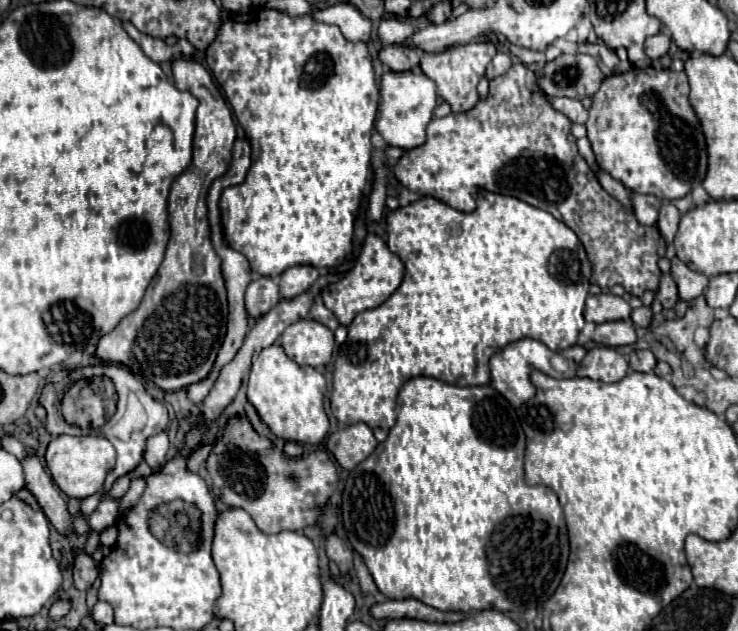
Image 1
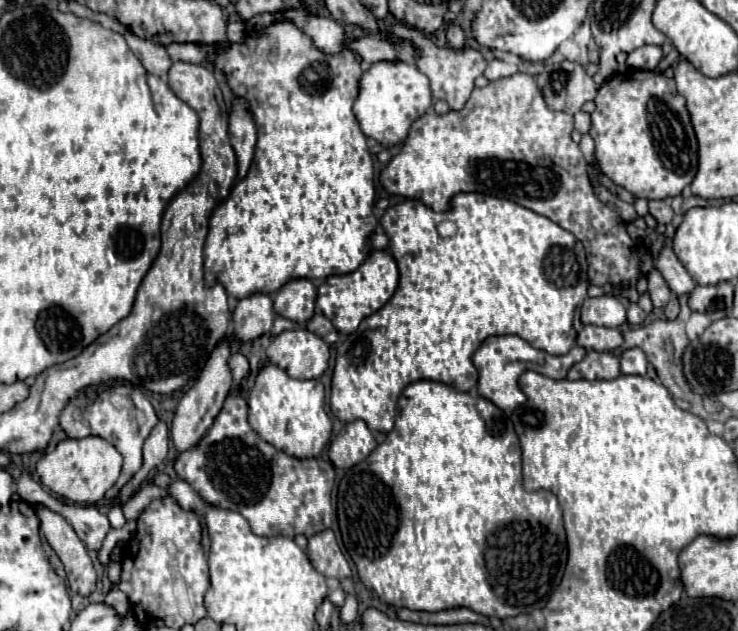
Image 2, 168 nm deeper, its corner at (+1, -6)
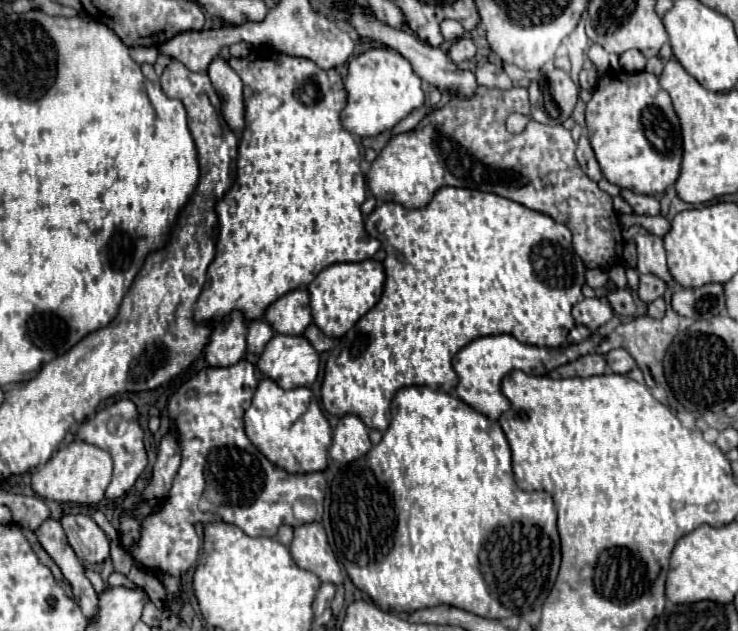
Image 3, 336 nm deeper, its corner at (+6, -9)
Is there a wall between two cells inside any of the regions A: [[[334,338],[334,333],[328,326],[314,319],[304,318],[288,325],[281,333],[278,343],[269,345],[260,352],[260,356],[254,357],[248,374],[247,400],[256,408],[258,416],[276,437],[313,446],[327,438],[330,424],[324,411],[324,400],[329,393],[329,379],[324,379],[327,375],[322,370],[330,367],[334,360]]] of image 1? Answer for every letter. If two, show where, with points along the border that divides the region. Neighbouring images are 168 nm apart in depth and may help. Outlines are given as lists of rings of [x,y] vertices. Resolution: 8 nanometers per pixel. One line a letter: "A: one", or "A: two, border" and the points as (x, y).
A: two, border (278, 342), (283, 350), (299, 364), (322, 369)

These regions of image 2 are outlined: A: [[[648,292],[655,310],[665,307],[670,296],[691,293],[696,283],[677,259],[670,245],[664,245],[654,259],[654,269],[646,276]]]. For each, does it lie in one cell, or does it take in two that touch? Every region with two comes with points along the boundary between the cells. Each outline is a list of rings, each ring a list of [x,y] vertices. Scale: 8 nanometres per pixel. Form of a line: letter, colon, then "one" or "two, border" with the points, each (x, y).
A: two, border (654, 268), (660, 272), (672, 293)

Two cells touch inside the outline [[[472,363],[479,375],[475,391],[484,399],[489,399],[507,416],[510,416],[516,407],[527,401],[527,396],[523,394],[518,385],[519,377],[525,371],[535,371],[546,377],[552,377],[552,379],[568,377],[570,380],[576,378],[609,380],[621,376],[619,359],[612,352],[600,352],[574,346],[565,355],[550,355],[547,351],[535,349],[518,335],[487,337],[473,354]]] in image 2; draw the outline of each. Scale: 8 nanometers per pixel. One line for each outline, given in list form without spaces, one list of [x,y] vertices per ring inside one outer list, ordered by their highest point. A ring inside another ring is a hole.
[[[495,335],[487,337],[481,347],[472,357],[473,366],[479,375],[475,391],[484,399],[489,399],[507,416],[510,416],[515,408],[527,401],[527,396],[519,388],[518,381],[525,371],[535,371],[552,377],[552,379],[566,378],[578,362],[586,355],[586,348],[574,346],[565,355],[550,355],[542,349],[535,349],[518,335]]]
[[[587,349],[583,360],[572,366],[567,377],[570,380],[576,378],[609,380],[619,376],[621,376],[620,364],[615,354]]]

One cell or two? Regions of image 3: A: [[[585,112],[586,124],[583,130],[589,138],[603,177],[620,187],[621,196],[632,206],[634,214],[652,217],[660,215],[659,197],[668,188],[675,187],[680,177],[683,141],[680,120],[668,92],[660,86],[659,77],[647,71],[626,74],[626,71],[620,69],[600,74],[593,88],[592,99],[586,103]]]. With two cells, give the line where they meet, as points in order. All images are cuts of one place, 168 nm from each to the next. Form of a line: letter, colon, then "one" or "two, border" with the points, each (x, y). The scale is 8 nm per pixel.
A: two, border (621, 189), (629, 189), (635, 193), (656, 196), (658, 198)

